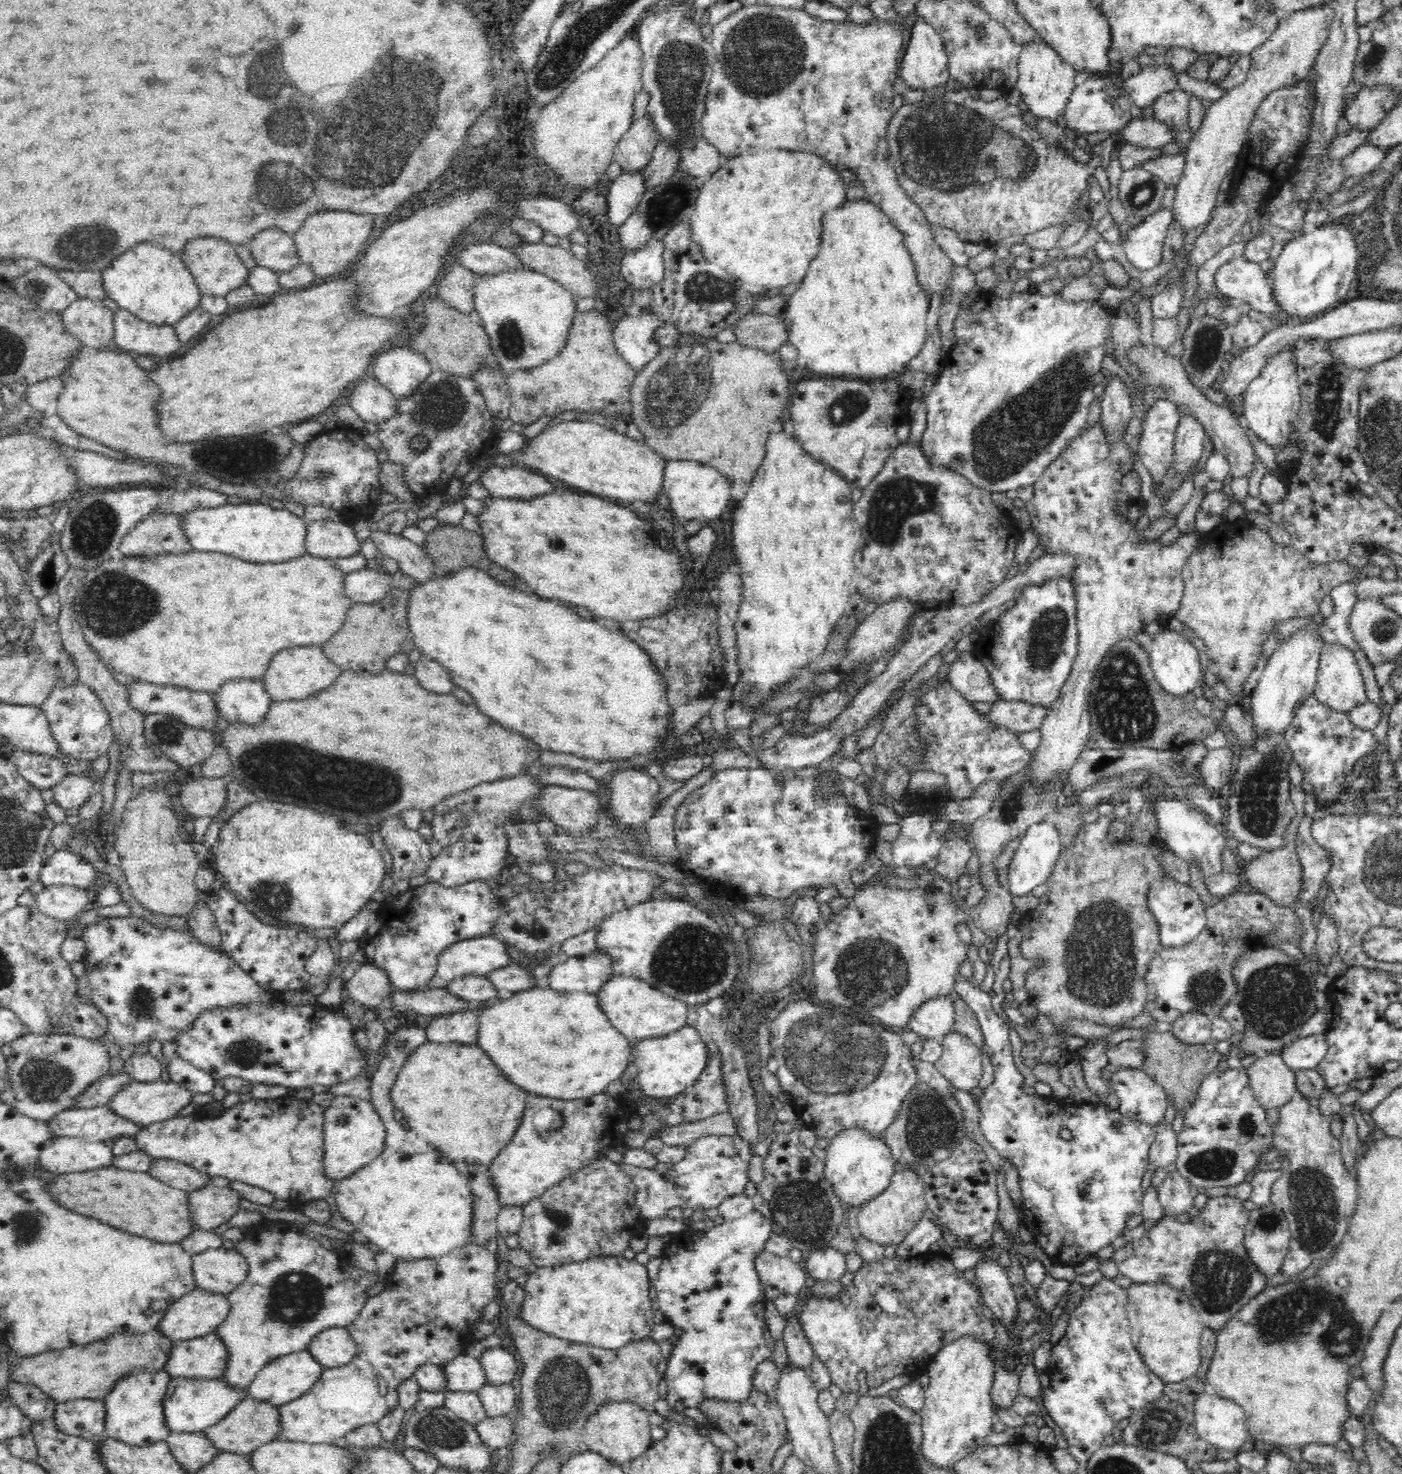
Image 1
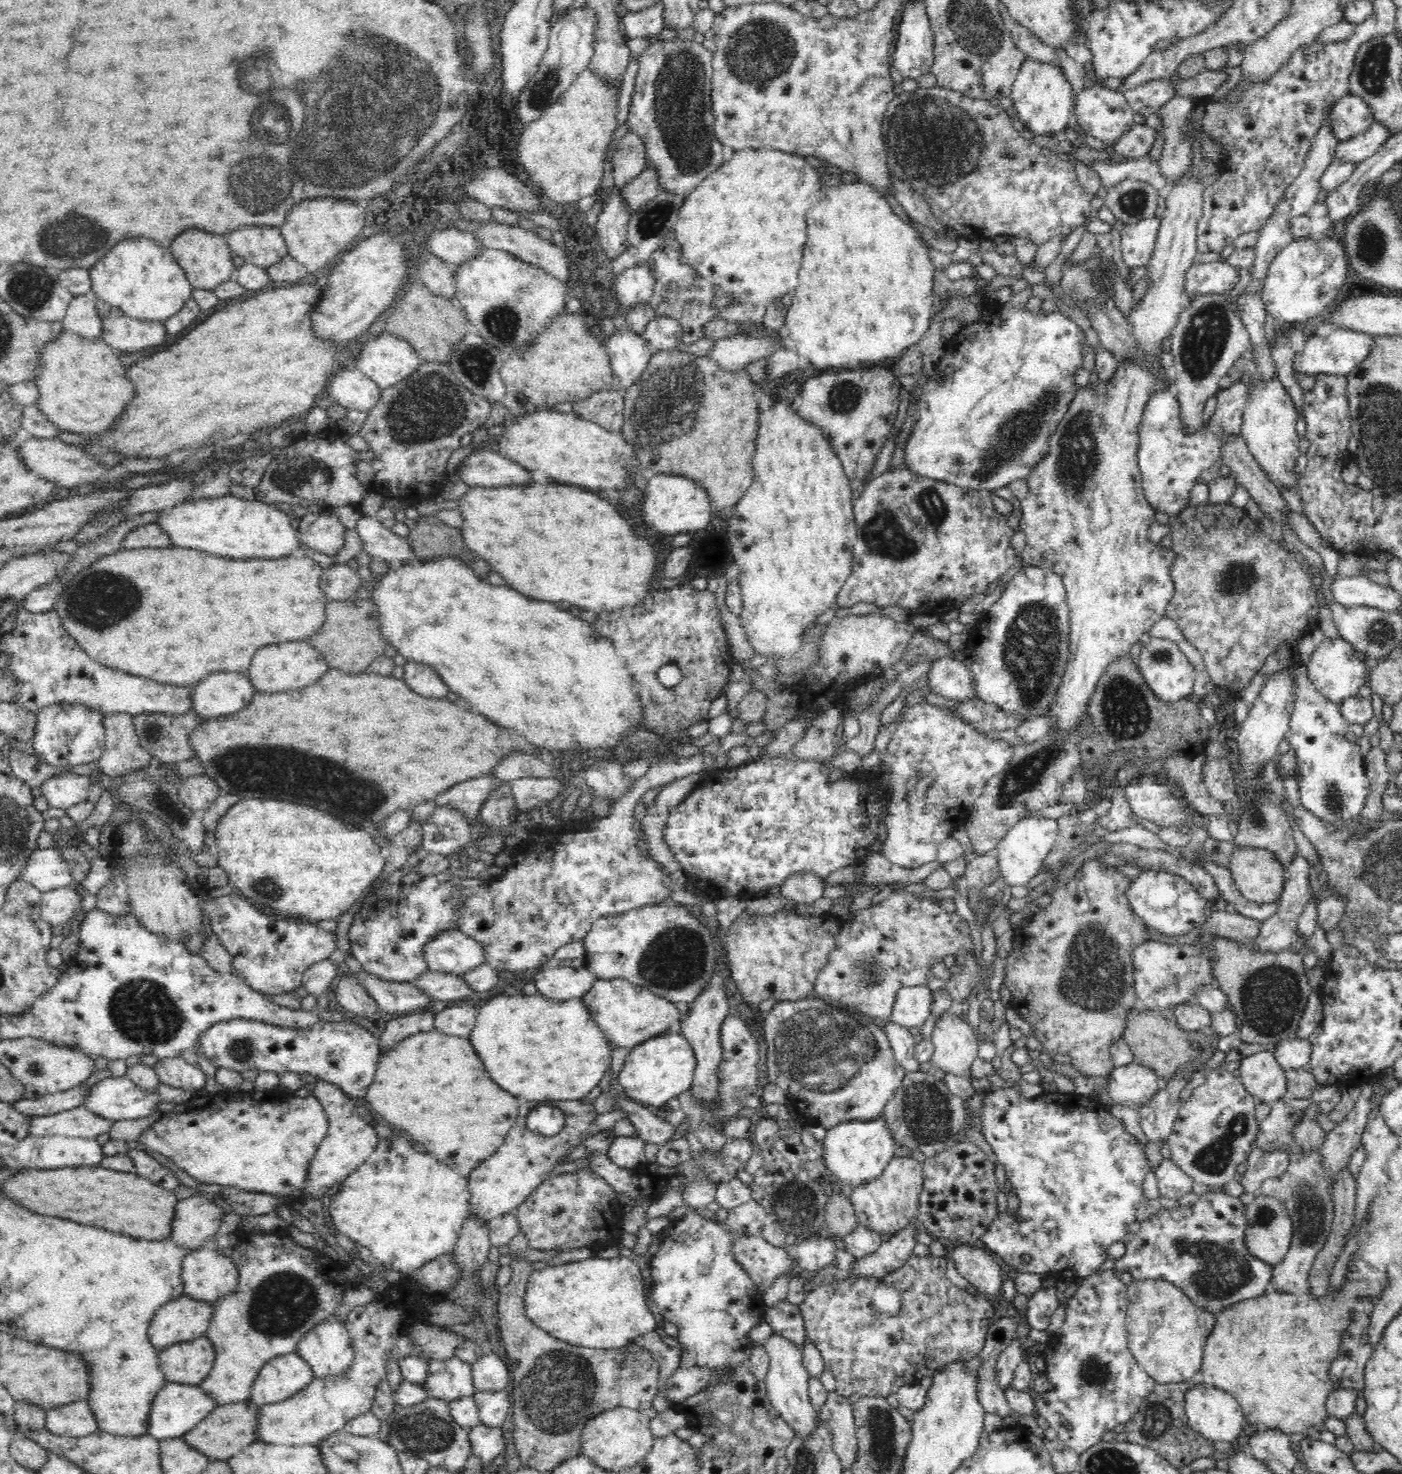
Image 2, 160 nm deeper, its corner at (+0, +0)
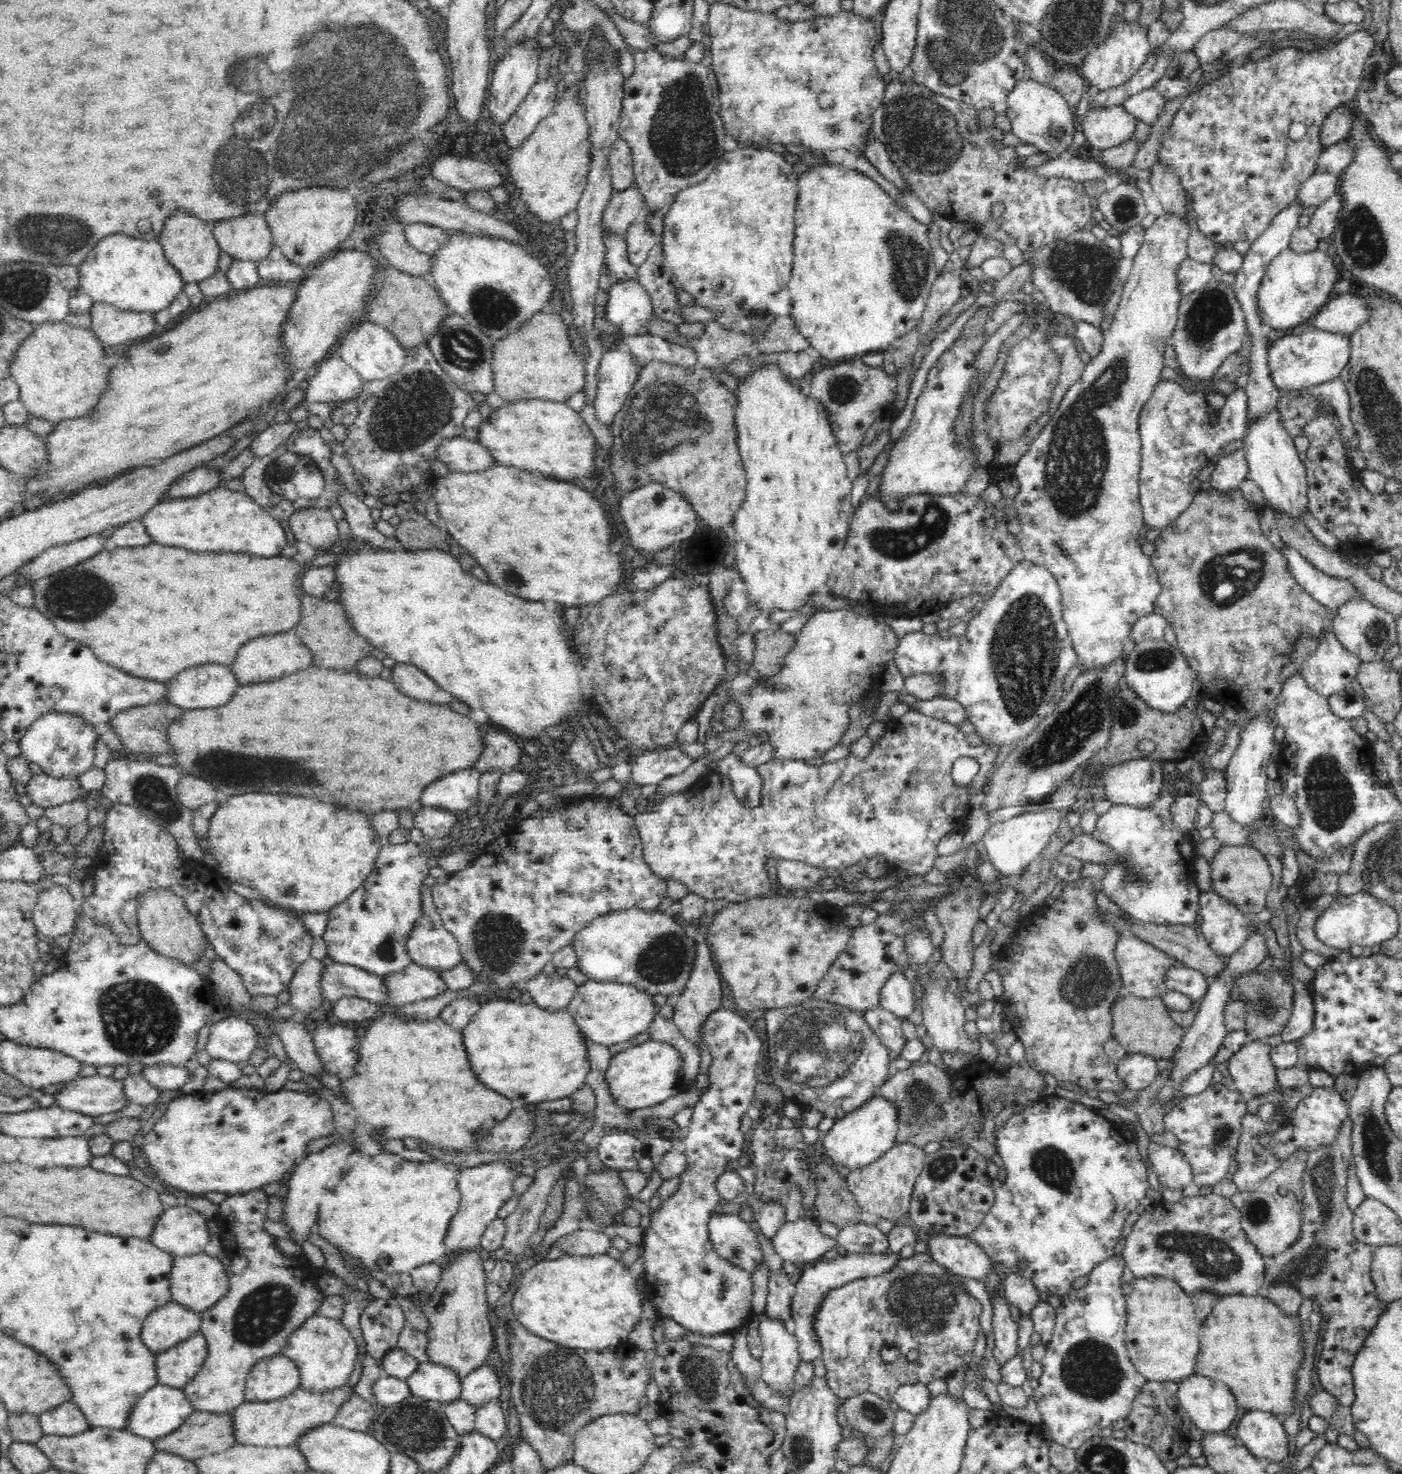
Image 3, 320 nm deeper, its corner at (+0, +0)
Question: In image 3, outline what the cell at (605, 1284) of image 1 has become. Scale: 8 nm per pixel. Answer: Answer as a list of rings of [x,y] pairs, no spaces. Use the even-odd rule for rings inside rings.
[[[607,1253],[597,1255],[562,1255],[556,1260],[542,1259],[538,1261],[529,1270],[523,1272],[522,1279],[517,1284],[516,1294],[512,1300],[512,1312],[514,1318],[522,1323],[522,1325],[528,1327],[530,1331],[538,1336],[552,1340],[552,1342],[558,1342],[563,1347],[571,1349],[584,1349],[584,1350],[604,1350],[606,1348],[614,1348],[620,1346],[621,1343],[628,1342],[630,1333],[636,1328],[636,1324],[642,1320],[644,1316],[643,1298],[638,1290],[637,1279],[630,1274],[630,1270],[624,1266],[622,1261],[611,1258]]]

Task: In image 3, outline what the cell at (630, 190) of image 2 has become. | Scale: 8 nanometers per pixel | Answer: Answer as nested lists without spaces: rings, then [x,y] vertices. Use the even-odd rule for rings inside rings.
[[[636,183],[622,192],[614,192],[610,204],[604,212],[602,230],[625,233],[629,226],[645,214],[646,198]]]

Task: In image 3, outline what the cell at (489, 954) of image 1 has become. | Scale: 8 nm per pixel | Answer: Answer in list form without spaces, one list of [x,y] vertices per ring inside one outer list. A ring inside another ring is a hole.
[[[430,882],[423,885],[422,905],[424,918],[412,930],[408,940],[408,951],[412,960],[420,966],[448,972],[465,962],[460,941],[442,922],[442,915],[437,911],[432,898]]]

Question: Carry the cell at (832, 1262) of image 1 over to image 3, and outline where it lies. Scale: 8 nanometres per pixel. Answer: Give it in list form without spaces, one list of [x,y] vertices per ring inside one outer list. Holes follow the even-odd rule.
[[[799,1218],[796,1222],[786,1222],[772,1238],[774,1250],[789,1267],[816,1263],[828,1250],[838,1246],[837,1240],[824,1235],[818,1225],[808,1218]]]

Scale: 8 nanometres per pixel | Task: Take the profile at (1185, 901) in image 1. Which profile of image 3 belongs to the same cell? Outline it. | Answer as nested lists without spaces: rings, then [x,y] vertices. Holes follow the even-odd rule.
[[[1162,788],[1162,798],[1150,808],[1134,808],[1128,805],[1114,805],[1106,814],[1099,816],[1091,836],[1094,839],[1109,844],[1116,849],[1118,855],[1124,858],[1116,864],[1106,864],[1104,892],[1120,910],[1139,922],[1148,922],[1158,926],[1164,925],[1194,925],[1200,913],[1199,898],[1203,893],[1194,879],[1195,835],[1184,835],[1173,829],[1170,805],[1175,801],[1176,794]]]

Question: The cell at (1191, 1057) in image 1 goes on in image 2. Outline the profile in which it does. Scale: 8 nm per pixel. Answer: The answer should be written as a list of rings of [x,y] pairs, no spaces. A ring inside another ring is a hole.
[[[1136,1012],[1130,1014],[1127,1026],[1124,1028],[1123,1038],[1130,1044],[1134,1054],[1134,1063],[1153,1070],[1156,1076],[1172,1081],[1182,1073],[1197,1073],[1204,1070],[1206,1060],[1212,1058],[1218,1050],[1217,1035],[1208,1035],[1205,1032],[1184,1033],[1176,1020],[1163,1018],[1159,1013]]]

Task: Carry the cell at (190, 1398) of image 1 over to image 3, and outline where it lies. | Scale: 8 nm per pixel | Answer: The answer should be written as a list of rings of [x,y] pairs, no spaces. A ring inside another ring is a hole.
[[[158,1383],[138,1400],[126,1429],[154,1441],[178,1430],[196,1411],[183,1388]]]

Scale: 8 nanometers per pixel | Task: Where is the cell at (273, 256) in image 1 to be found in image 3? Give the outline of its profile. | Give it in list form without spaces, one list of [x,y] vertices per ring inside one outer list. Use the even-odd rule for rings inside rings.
[[[258,214],[216,222],[213,229],[222,252],[236,259],[258,263],[266,260],[275,246],[268,221]]]

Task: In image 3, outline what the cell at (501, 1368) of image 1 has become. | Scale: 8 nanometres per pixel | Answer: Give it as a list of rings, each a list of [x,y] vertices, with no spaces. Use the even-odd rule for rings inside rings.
[[[484,1363],[482,1366],[471,1370],[462,1379],[462,1394],[460,1398],[479,1407],[490,1399],[495,1399],[502,1392],[500,1376],[493,1366]]]

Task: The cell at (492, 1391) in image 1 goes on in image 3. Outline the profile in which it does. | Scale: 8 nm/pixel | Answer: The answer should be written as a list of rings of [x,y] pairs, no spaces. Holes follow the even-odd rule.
[[[498,1398],[476,1407],[474,1429],[497,1442],[503,1442],[507,1435],[506,1414]]]

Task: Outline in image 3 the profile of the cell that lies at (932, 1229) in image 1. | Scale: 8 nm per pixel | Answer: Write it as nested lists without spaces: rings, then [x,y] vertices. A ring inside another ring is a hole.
[[[890,1250],[871,1255],[858,1253],[838,1255],[830,1261],[822,1259],[814,1263],[814,1266],[810,1266],[809,1263],[804,1266],[804,1270],[796,1284],[797,1294],[792,1300],[792,1317],[794,1317],[794,1324],[796,1325],[794,1336],[798,1341],[798,1348],[803,1362],[811,1363],[822,1356],[821,1345],[814,1332],[813,1314],[817,1306],[822,1304],[826,1294],[832,1290],[831,1288],[842,1286],[844,1283],[858,1280],[858,1278],[882,1276],[884,1272],[890,1272],[900,1259],[899,1252],[892,1252]]]

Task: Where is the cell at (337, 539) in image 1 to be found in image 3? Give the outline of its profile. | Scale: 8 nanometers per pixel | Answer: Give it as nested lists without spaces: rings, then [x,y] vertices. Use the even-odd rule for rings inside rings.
[[[304,506],[288,518],[298,544],[310,544],[316,551],[334,546],[340,539],[338,521],[328,509]]]

